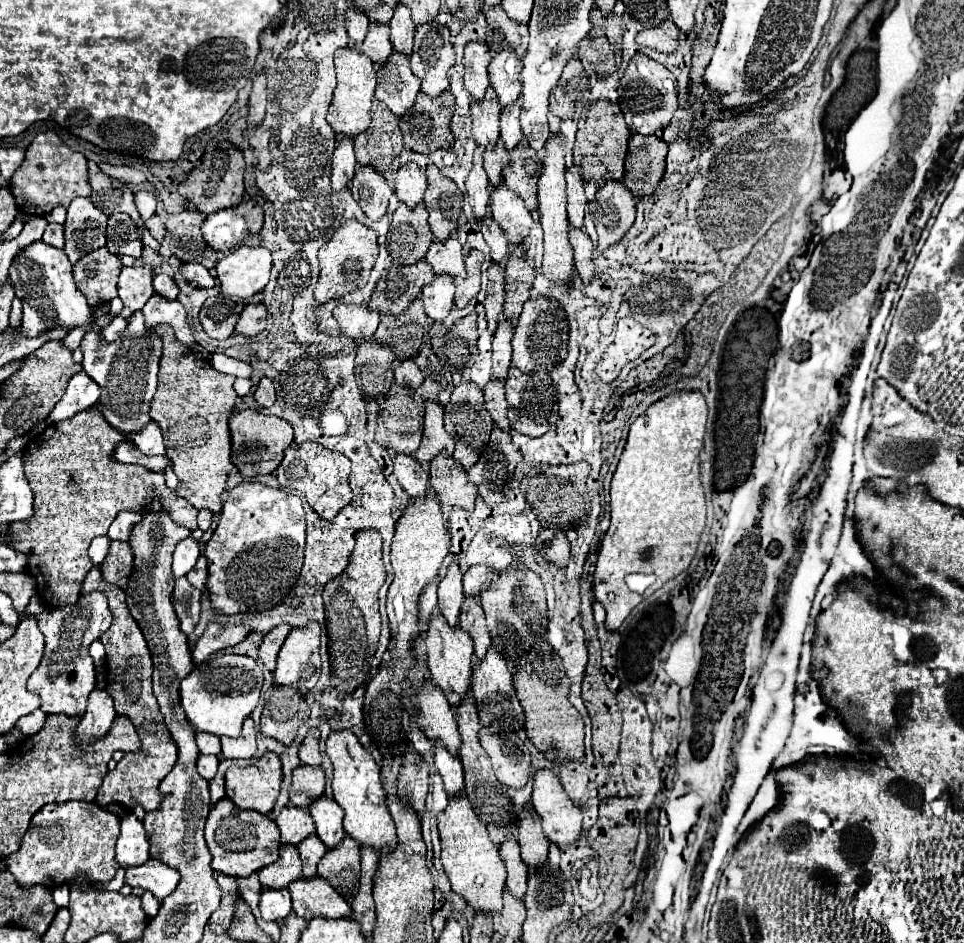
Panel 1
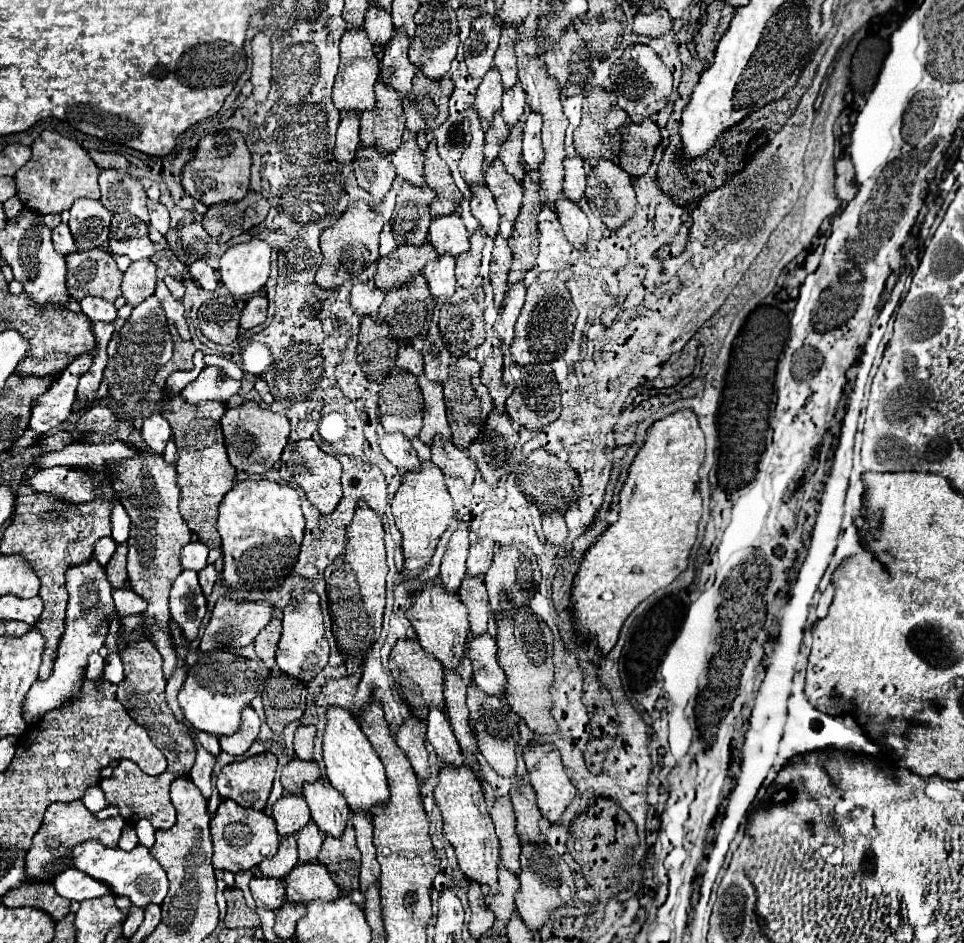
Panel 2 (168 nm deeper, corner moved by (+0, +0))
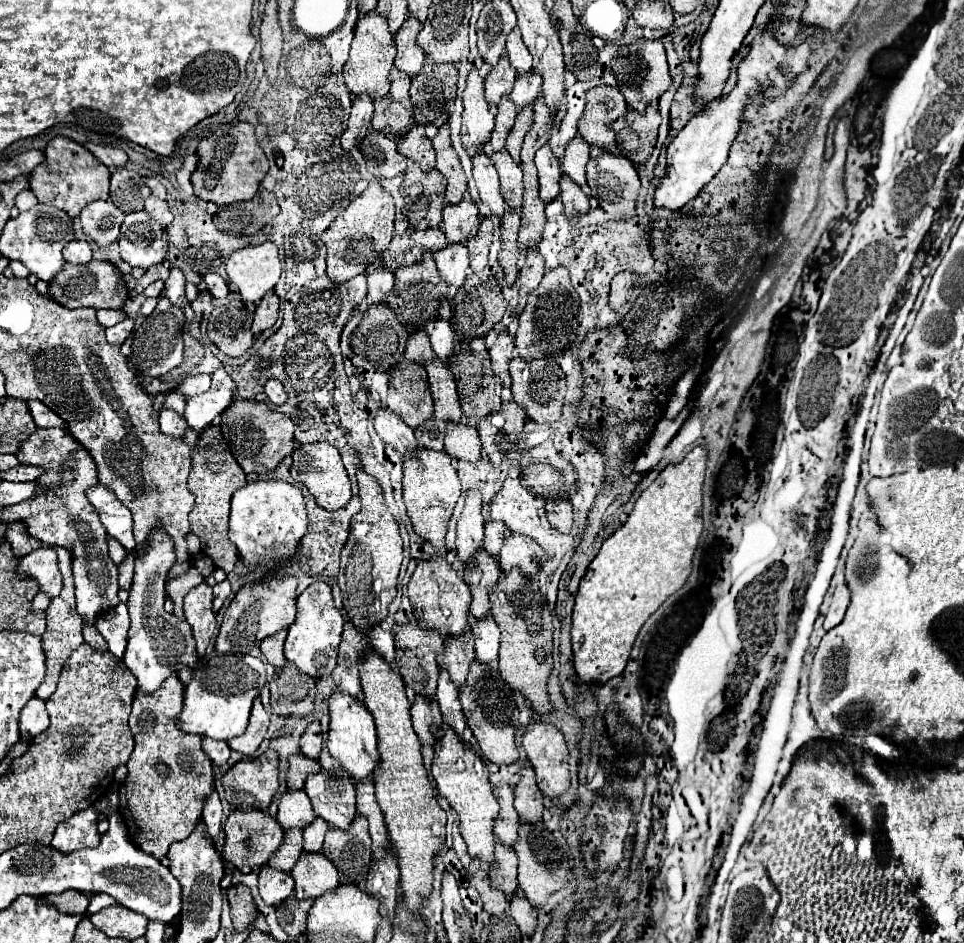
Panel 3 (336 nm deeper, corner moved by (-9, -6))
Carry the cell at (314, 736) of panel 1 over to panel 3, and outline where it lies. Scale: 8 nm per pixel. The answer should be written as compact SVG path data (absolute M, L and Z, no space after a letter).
M314 721L308 725L308 729L302 733L300 739L300 751L310 757L310 759L318 759L320 757L320 749L322 749L322 729L320 723Z

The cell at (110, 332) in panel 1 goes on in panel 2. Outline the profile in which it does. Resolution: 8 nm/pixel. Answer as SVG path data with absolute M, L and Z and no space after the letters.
M95 351L75 359L75 363L63 371L63 375L49 387L49 391L33 401L29 427L35 433L45 435L53 427L59 427L73 413L73 395L77 391L77 383L81 375L85 375L85 371L89 371L93 365L93 357Z

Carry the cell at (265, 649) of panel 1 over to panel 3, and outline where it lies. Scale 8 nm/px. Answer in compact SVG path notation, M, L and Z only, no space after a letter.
M282 629L282 631L278 631L276 635L270 635L268 639L264 639L262 643L260 643L260 649L262 649L262 655L268 659L268 663L270 665L274 665L274 667L284 667L284 663L286 663L286 659L284 659L284 639L286 639L286 633L288 633L288 629Z

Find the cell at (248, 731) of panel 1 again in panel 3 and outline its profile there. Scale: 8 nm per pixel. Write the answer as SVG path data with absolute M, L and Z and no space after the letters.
M260 699L254 701L254 707L252 707L252 715L250 715L250 723L248 723L248 729L242 737L234 737L228 741L230 749L242 753L242 755L252 755L262 739L266 737L266 731L268 731L268 721L270 721L270 715L264 711Z

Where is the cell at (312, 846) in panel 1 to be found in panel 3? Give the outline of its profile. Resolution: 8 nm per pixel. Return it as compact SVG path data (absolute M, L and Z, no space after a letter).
M316 817L304 831L304 851L306 853L322 851L322 843L324 843L326 831L328 831L328 825L320 817Z

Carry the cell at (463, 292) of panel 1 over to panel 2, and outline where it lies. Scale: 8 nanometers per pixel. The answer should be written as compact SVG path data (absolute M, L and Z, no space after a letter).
M475 253L459 255L457 257L457 283L461 287L469 287L479 273L479 265L481 265L481 257L477 257Z

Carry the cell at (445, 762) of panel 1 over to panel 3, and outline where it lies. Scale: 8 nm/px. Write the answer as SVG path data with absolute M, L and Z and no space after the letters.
M440 671L440 679L438 679L438 693L436 693L440 711L442 711L442 719L444 723L458 735L462 737L464 729L466 729L466 717L462 713L460 707L460 699L458 699L458 691L450 681L450 675L446 671Z

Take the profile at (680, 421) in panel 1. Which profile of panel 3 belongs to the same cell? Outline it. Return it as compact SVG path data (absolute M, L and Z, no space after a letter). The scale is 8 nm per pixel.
M706 445L694 447L682 463L670 463L654 479L654 483L642 491L628 521L608 537L600 553L592 559L586 575L580 581L576 605L572 613L572 651L574 669L580 681L608 681L620 675L630 657L632 643L644 625L644 621L672 595L676 593L692 573L692 557L702 535L702 485L708 465Z

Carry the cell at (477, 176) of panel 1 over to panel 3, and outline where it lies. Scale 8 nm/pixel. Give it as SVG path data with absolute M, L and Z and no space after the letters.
M478 71L468 75L468 85L462 95L464 113L462 113L462 145L470 157L484 149L490 141L494 129L494 115L484 99L484 83Z

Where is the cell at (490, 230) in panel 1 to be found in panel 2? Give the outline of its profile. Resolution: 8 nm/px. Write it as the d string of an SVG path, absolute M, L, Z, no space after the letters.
M475 183L471 189L471 213L483 225L489 237L495 237L499 231L499 211L493 201L493 195L485 183Z

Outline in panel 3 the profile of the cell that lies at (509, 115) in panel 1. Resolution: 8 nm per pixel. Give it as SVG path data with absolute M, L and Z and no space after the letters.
M534 71L526 73L526 77L516 79L510 99L514 101L518 111L528 105L534 105L534 101L540 97L540 85L542 85L542 79L538 79L538 75Z

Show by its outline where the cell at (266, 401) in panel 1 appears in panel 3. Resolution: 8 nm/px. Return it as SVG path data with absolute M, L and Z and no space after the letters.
M270 379L264 387L264 393L268 395L268 399L274 403L274 405L282 405L286 401L286 393L282 389L282 383L276 381L276 379Z

